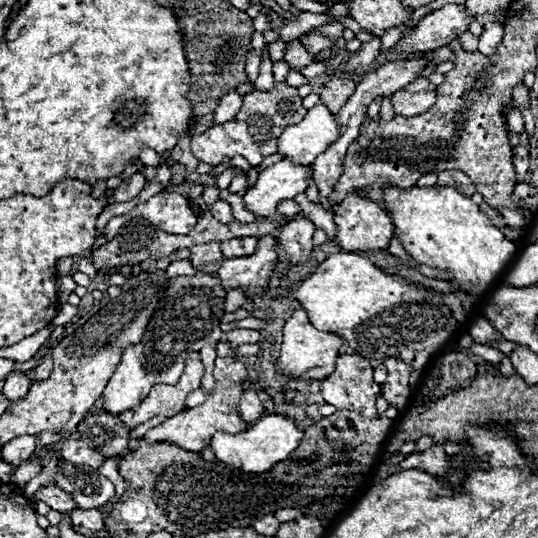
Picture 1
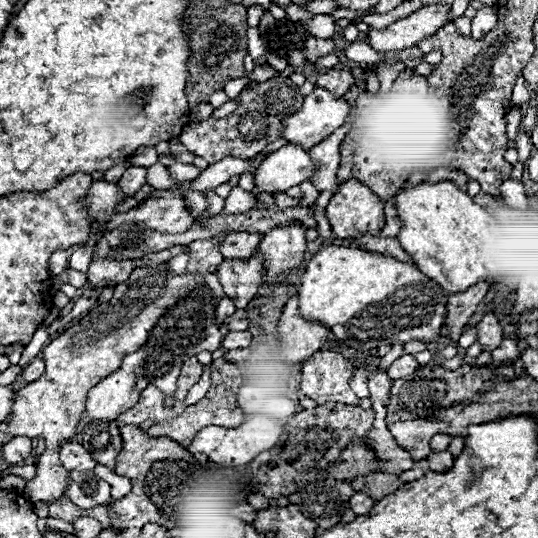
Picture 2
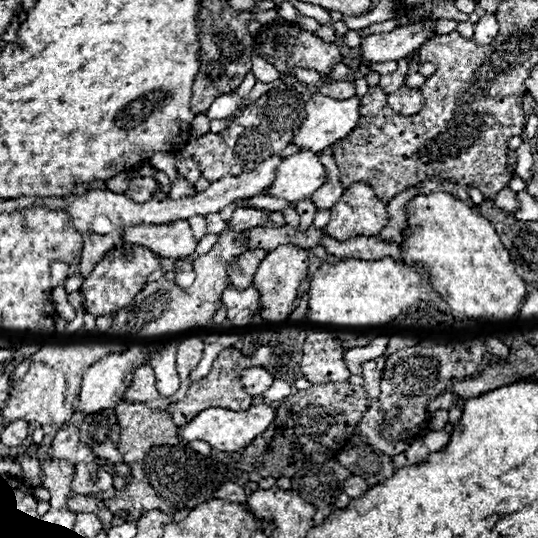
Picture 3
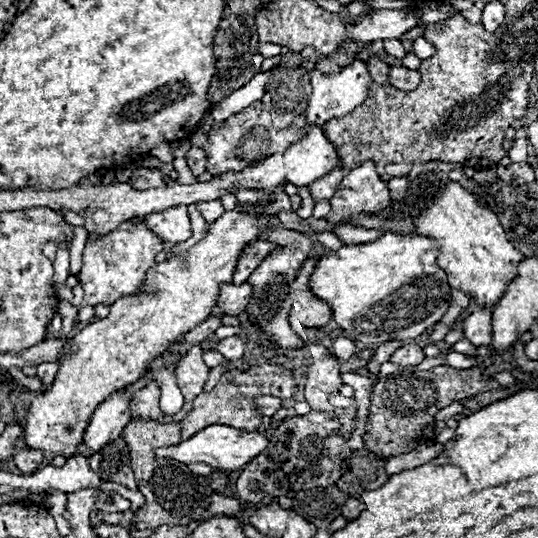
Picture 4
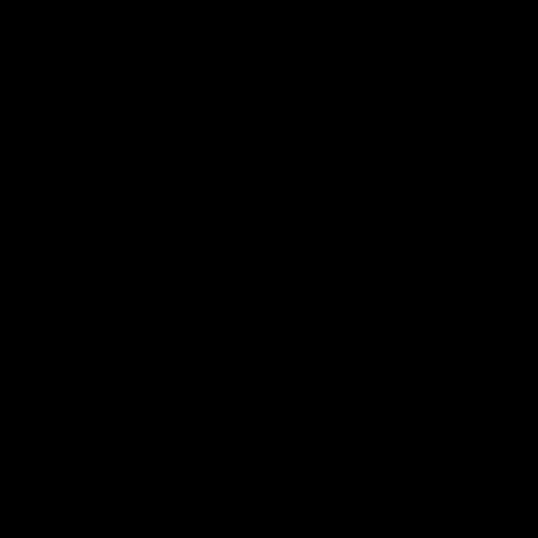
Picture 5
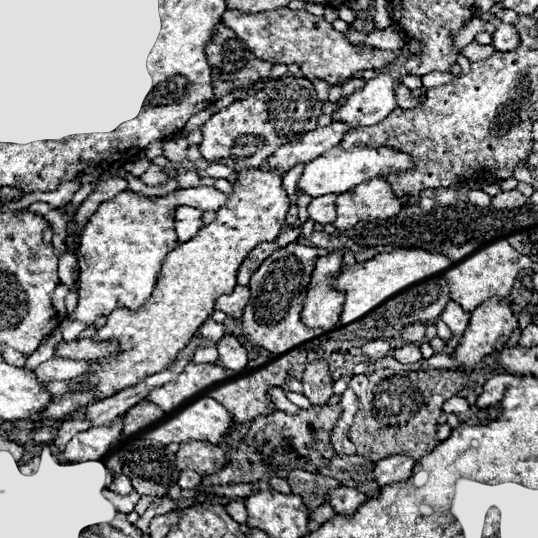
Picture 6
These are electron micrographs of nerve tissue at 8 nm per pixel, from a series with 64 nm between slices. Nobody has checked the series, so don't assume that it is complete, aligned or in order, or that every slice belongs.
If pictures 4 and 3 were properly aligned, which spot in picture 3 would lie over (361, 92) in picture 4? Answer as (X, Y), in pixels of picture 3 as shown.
(361, 116)

